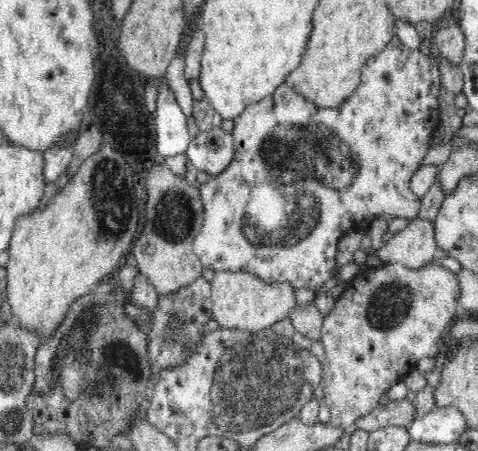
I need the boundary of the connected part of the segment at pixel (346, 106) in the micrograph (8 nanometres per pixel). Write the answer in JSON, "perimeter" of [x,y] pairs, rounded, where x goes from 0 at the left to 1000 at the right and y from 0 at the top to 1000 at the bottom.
{"perimeter":[[[816,93],[799,115],[774,126],[759,146],[753,182],[728,213],[703,237],[669,237],[649,220],[623,206],[611,188],[590,182],[577,200],[548,222],[519,231],[502,257],[487,266],[487,315],[492,317],[490,355],[477,364],[469,381],[444,390],[431,406],[418,410],[418,435],[425,441],[425,499],[421,512],[404,532],[404,557],[416,568],[425,594],[444,594],[450,603],[515,596],[536,605],[556,623],[605,625],[617,643],[644,639],[663,645],[678,625],[686,625],[703,599],[705,539],[728,510],[766,512],[778,488],[845,481],[862,486],[872,479],[881,459],[881,437],[858,419],[860,390],[883,370],[883,355],[902,328],[906,295],[918,279],[921,242],[916,242],[916,204],[923,191],[923,164],[912,135],[914,118],[904,111],[902,122],[889,124],[877,111],[851,106],[845,95]]]}

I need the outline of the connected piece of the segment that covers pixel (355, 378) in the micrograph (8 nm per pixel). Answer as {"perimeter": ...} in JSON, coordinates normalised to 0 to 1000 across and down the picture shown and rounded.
{"perimeter":[[[835,581],[805,583],[797,592],[768,596],[762,603],[751,603],[743,614],[728,625],[724,643],[715,650],[707,665],[701,665],[701,678],[690,694],[676,703],[676,721],[672,727],[674,761],[680,774],[682,794],[676,805],[674,856],[678,869],[678,898],[690,907],[692,925],[688,938],[707,949],[736,945],[745,933],[762,929],[762,922],[774,920],[780,907],[793,900],[793,887],[799,878],[810,876],[812,863],[820,854],[828,854],[841,845],[849,829],[856,829],[866,816],[872,816],[872,805],[883,794],[918,792],[923,789],[923,747],[933,738],[939,716],[950,710],[954,696],[954,678],[958,676],[960,656],[967,654],[967,636],[962,636],[958,608],[897,585],[883,588],[879,594],[849,594]]]}

